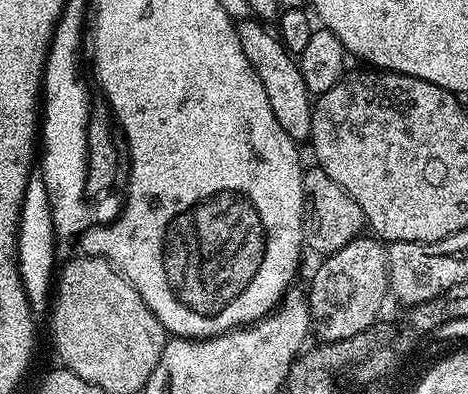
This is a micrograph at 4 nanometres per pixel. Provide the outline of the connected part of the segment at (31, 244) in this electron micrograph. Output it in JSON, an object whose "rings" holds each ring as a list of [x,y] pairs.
{"rings":[[[35,168],[27,180],[22,214],[16,233],[16,264],[22,278],[23,289],[26,290],[28,304],[34,313],[40,314],[51,300],[51,291],[55,278],[55,227],[52,220],[52,207],[49,206],[48,190],[45,189],[42,169]]]}

